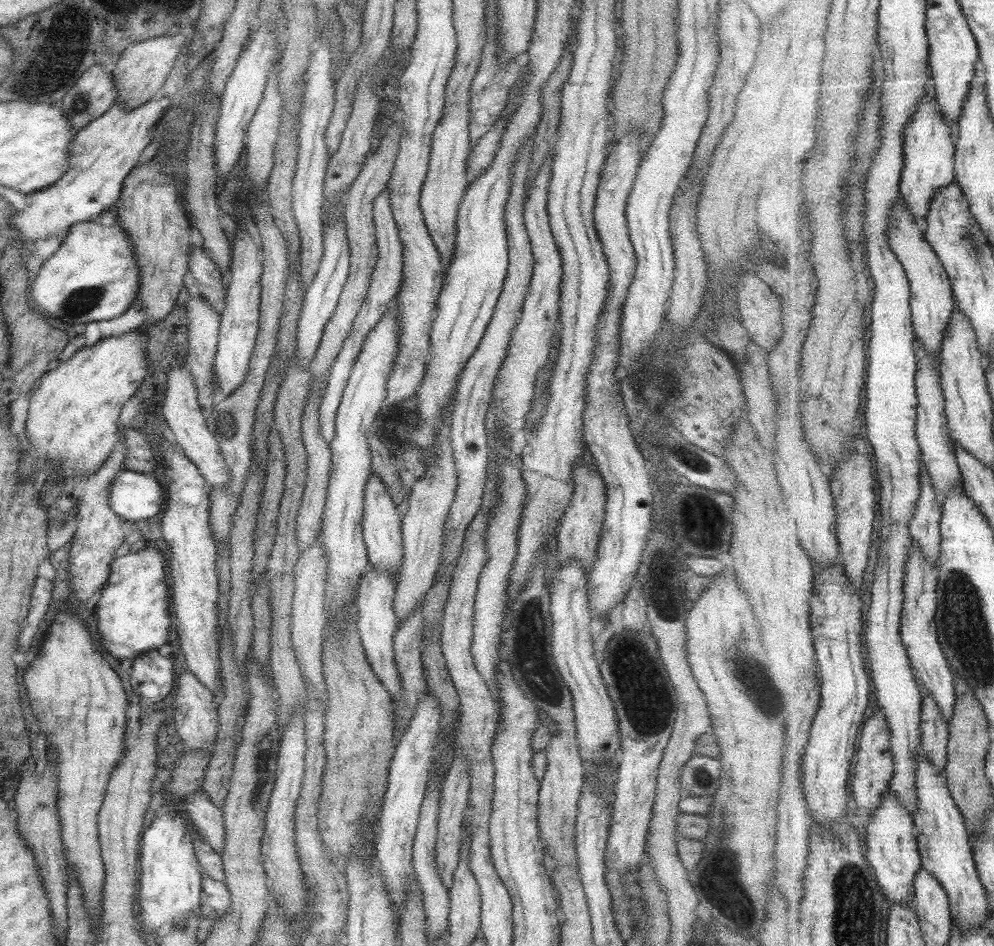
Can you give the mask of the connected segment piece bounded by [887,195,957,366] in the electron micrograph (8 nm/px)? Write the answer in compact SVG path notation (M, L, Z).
M903 196L895 202L891 218L889 218L889 230L887 236L891 251L897 255L897 259L908 274L908 279L912 291L912 319L917 343L928 350L936 360L936 365L940 364L940 348L945 332L949 330L951 317L957 308L952 282L947 270L941 264L939 256L932 248L932 244L925 238L923 227L918 225L909 212L909 207L905 204Z

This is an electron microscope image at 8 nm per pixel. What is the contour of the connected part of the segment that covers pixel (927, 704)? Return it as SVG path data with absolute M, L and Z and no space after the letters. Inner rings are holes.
M924 688L920 727L921 735L923 735L923 744L920 750L927 753L943 773L948 759L949 726L943 713L941 713L939 704L935 698L931 698L931 694Z

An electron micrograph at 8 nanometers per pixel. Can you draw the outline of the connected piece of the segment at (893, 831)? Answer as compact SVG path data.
M891 788L883 797L879 810L873 812L873 818L866 826L866 857L875 869L879 884L885 889L887 897L893 903L911 905L916 897L914 880L922 869L923 862L918 846L918 833L912 814L903 808L901 799Z

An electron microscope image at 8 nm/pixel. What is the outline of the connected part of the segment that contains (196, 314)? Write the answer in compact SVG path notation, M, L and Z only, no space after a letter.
M188 296L184 302L185 320L187 320L187 342L185 346L186 356L184 358L185 368L191 373L196 391L197 402L203 412L209 413L217 397L213 396L214 390L210 385L210 374L212 370L213 357L220 326L220 314L201 296Z

